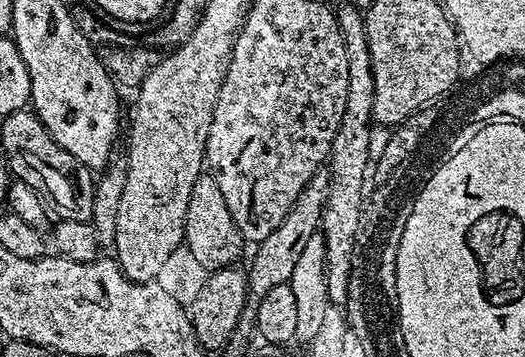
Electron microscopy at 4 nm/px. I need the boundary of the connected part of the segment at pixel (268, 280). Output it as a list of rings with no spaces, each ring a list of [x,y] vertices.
[[[318,170],[304,185],[304,189],[300,193],[296,205],[288,213],[288,217],[284,217],[284,221],[280,221],[280,225],[276,229],[272,229],[272,233],[268,233],[268,237],[264,237],[262,243],[257,244],[255,251],[258,252],[255,253],[250,267],[248,266],[248,291],[255,300],[261,300],[276,285],[289,283],[292,277],[292,271],[298,264],[303,250],[307,248],[308,241],[311,240],[313,235],[319,234],[322,225],[322,212],[326,209],[328,193],[330,192],[330,178],[331,176],[325,170]]]

